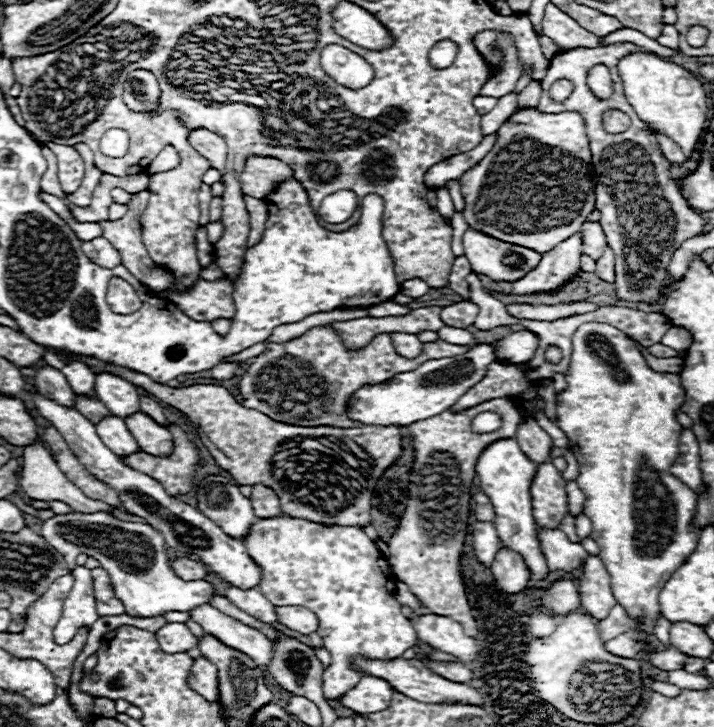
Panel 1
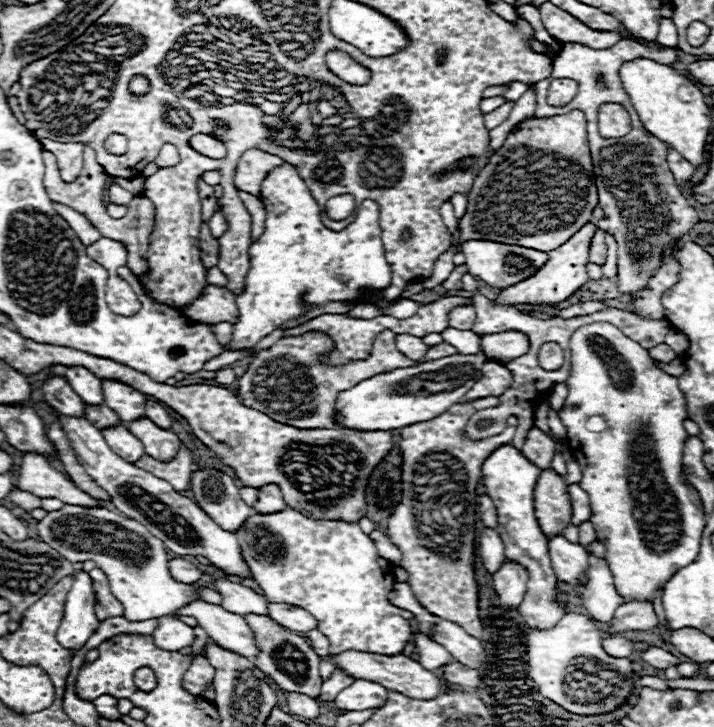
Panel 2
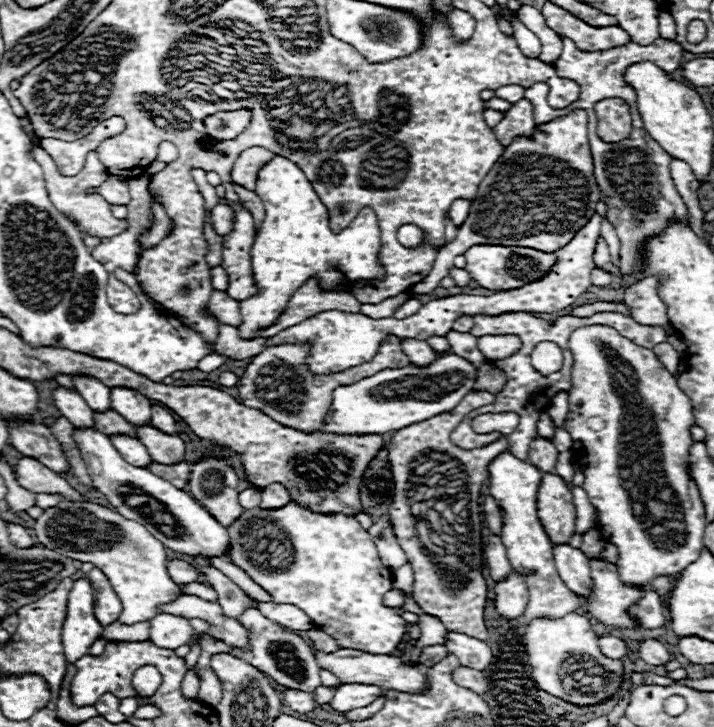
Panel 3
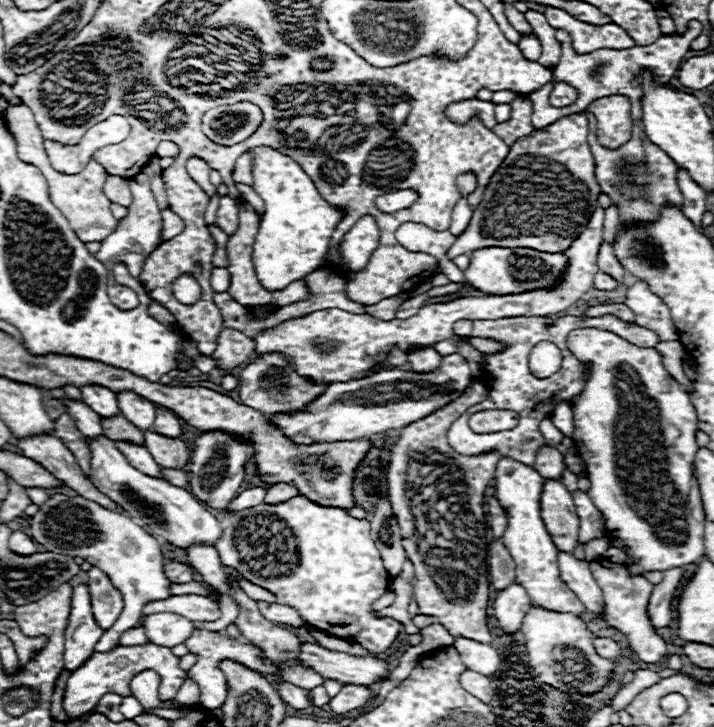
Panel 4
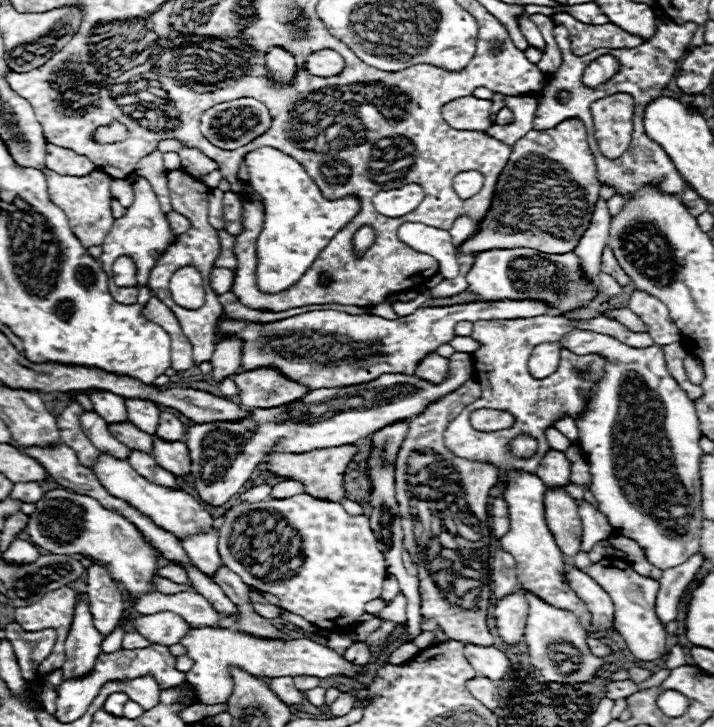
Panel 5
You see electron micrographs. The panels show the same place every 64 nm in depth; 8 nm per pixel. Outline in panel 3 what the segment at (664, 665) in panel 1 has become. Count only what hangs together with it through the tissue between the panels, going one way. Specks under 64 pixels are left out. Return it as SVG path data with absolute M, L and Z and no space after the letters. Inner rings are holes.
M642 638L640 646L638 646L638 656L652 666L662 666L670 660L670 654L666 650L666 646L654 638Z

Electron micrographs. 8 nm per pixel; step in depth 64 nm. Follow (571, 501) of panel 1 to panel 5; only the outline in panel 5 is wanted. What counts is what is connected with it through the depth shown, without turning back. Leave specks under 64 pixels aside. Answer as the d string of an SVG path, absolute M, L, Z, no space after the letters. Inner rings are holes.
M588 502L578 504L578 514L582 520L582 550L590 552L596 542L612 534L612 528L608 520L600 512L596 512Z

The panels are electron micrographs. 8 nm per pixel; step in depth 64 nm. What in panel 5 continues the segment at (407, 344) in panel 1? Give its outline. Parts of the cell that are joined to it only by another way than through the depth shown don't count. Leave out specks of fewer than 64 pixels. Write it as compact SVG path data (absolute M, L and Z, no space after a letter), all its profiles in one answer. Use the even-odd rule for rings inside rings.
M430 354L426 356L416 370L416 376L420 376L422 380L426 378L430 384L440 384L442 380L446 380L448 376L448 358L442 358L438 354Z

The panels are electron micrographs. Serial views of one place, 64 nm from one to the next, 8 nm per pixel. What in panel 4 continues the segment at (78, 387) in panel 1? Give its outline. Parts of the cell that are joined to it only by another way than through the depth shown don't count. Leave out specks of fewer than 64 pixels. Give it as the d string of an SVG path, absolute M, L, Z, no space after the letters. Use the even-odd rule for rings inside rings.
M84 386L80 388L84 402L102 418L110 418L110 416L120 416L120 408L118 408L118 400L116 394L102 388L102 386Z

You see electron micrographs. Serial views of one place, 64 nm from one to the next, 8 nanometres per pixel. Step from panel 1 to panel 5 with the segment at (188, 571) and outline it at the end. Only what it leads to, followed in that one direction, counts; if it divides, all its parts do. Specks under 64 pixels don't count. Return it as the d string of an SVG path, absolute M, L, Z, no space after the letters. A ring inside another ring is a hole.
M170 564L170 566L164 566L158 570L158 574L162 578L168 578L176 584L186 584L188 582L188 576L186 576L186 570L182 566L176 566L176 564Z

